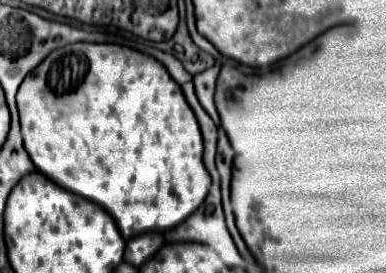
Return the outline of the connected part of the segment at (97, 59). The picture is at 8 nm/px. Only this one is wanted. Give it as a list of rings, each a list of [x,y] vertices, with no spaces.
[[[70,43],[64,45],[64,49],[54,49],[28,77],[22,81],[18,95],[16,95],[16,105],[20,113],[20,127],[22,127],[22,139],[24,139],[24,149],[28,151],[32,163],[36,165],[36,171],[44,173],[48,179],[56,181],[62,189],[68,189],[70,193],[76,193],[102,209],[106,209],[124,239],[132,239],[140,233],[146,231],[168,231],[176,225],[180,225],[188,215],[192,215],[204,201],[208,187],[210,187],[210,175],[202,163],[202,135],[198,121],[190,109],[190,105],[184,99],[184,93],[180,85],[168,75],[166,67],[156,61],[152,55],[134,51],[124,45],[112,45],[112,43]]]

